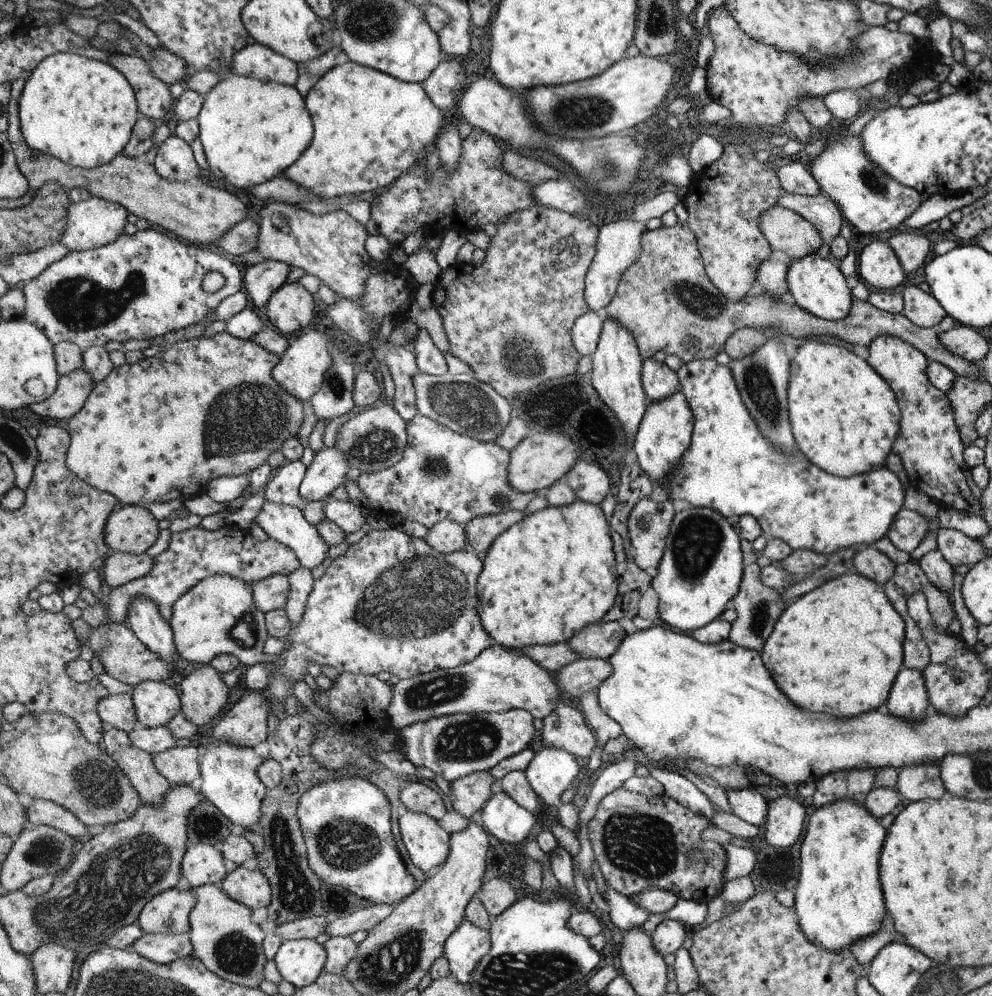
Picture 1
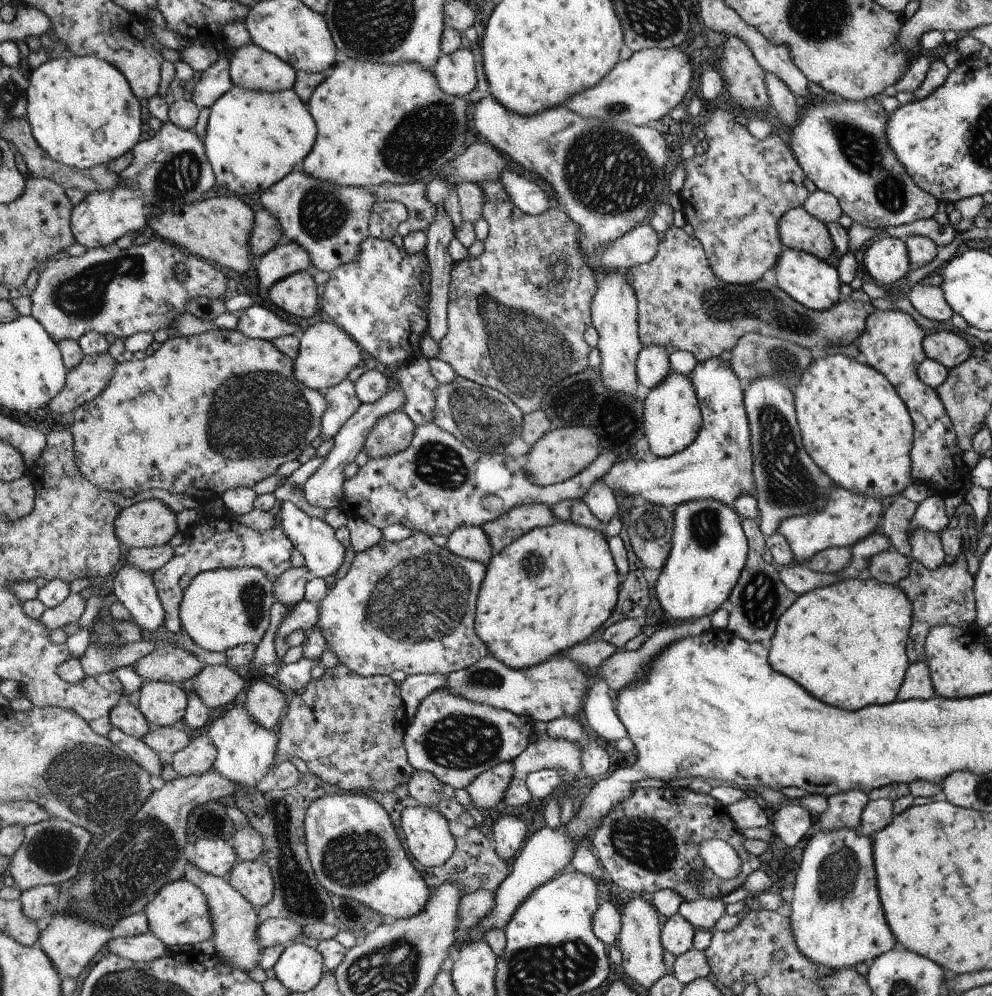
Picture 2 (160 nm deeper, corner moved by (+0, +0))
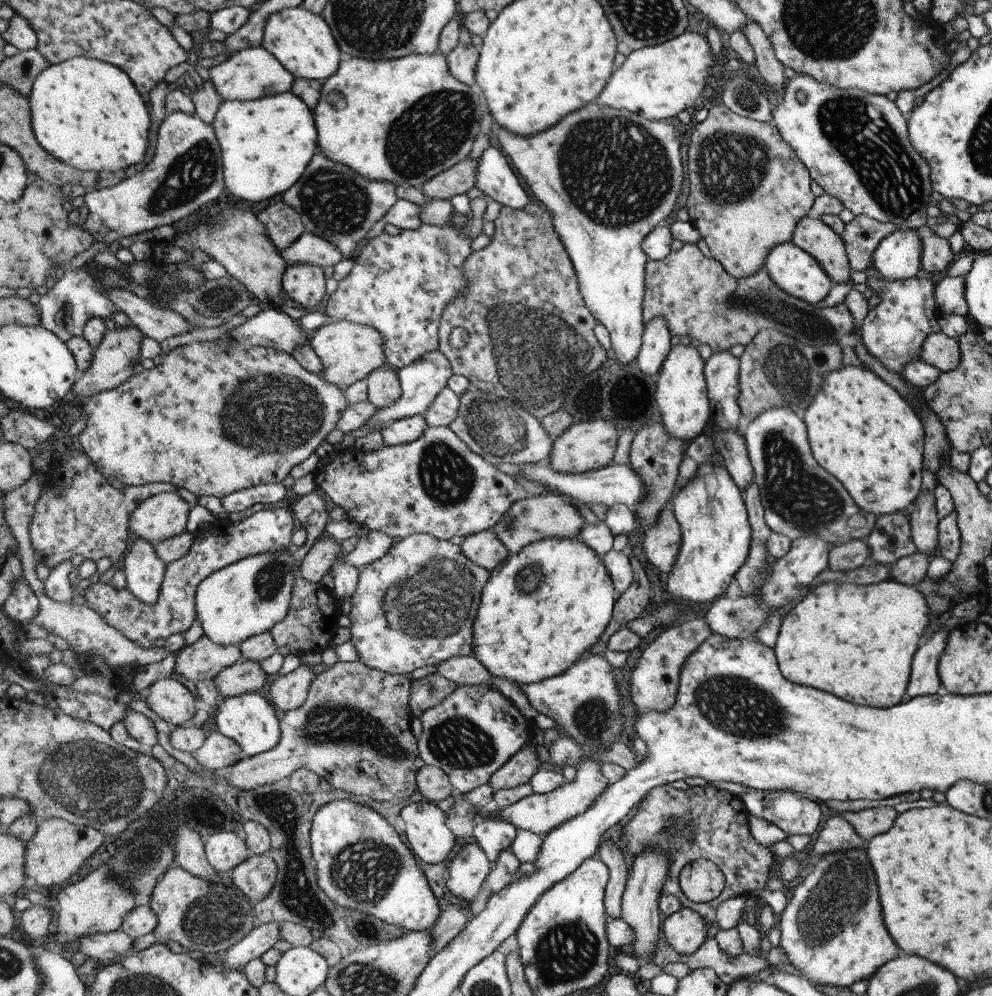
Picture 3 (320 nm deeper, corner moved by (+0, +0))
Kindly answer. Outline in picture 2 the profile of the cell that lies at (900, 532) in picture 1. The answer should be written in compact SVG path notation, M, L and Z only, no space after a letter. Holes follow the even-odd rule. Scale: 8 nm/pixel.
M938 494L927 497L917 507L916 513L911 520L908 534L912 529L918 527L938 533L944 527L948 526L948 516L946 515L944 498Z

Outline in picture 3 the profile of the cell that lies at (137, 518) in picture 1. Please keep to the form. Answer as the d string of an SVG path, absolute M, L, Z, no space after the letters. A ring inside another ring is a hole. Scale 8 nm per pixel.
M176 491L160 493L140 504L129 521L129 530L155 546L186 530L188 512L188 502Z

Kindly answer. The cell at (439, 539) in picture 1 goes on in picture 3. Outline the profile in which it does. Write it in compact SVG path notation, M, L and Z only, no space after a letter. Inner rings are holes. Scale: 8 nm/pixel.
M493 530L467 536L461 549L470 560L489 571L502 566L510 556L508 548Z

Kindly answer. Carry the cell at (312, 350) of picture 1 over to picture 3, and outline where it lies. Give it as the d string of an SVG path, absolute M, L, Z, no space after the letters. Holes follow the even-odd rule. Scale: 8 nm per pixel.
M337 321L322 325L312 333L311 347L323 362L322 378L330 384L345 388L357 380L366 379L372 371L378 370L387 361L385 338L372 325L350 321Z

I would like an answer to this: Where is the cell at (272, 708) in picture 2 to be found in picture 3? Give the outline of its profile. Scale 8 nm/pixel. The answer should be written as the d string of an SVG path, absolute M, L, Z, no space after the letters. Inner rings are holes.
M300 663L292 672L279 677L270 686L272 704L281 712L298 708L305 700L316 674L310 665Z

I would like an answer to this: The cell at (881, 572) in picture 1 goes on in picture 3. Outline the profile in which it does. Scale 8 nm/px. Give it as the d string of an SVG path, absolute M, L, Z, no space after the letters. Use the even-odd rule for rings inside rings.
M916 552L902 557L890 566L891 578L907 585L919 585L927 578L928 566L934 556L928 553Z

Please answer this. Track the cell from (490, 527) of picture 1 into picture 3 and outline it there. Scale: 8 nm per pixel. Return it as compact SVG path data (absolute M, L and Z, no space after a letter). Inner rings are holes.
M556 493L526 496L512 503L510 510L492 528L512 554L519 553L524 547L547 538L574 539L583 530L584 517L568 497Z

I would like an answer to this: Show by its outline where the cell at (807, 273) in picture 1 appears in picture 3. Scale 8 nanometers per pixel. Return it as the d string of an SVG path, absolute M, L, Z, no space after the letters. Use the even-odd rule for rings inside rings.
M792 241L772 247L766 258L764 268L766 268L778 288L813 305L824 300L834 286L833 280L827 275L819 261L811 253L804 252L804 249L801 249L799 245L794 244Z

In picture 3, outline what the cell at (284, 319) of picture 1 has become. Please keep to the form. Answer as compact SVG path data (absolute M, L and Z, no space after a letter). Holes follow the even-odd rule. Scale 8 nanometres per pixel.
M296 263L288 266L283 275L284 291L293 305L314 308L326 294L326 276L320 265Z

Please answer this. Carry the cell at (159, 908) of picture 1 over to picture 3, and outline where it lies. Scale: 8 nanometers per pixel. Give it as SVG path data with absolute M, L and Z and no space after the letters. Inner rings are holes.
M172 866L170 870L166 872L162 879L159 879L159 882L155 884L155 888L153 893L150 896L150 899L146 902L148 906L157 914L158 916L158 926L153 931L154 936L156 937L157 943L166 944L166 942L178 942L178 944L182 945L182 948L186 948L186 950L196 952L214 952L214 954L221 955L223 951L228 951L230 948L234 947L235 944L240 943L242 940L246 939L248 935L251 934L254 928L254 903L250 901L250 898L246 896L242 891L239 891L235 886L231 883L226 883L225 881L222 883L213 883L212 881L207 881L202 877L197 877L192 873L189 873L186 869L178 866Z

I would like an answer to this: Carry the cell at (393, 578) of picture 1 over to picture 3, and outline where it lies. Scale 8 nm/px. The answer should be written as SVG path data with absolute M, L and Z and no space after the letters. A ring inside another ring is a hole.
M420 533L410 535L405 539L401 539L397 544L393 544L390 551L382 559L375 563L369 564L365 568L360 569L360 579L355 594L347 601L344 611L344 624L348 624L348 628L352 633L350 642L354 643L360 661L369 667L380 669L381 671L392 673L393 675L410 675L416 668L428 666L428 664L439 665L445 660L451 659L453 656L472 656L473 654L473 624L479 609L483 586L488 582L489 570L477 565L470 560L461 549L460 545L436 538L435 536Z

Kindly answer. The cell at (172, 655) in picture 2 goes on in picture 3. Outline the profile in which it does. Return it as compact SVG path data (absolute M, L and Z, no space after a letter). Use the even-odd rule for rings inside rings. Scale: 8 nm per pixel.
M202 635L176 654L175 670L194 682L214 679L220 672L243 659L239 644L221 645Z

